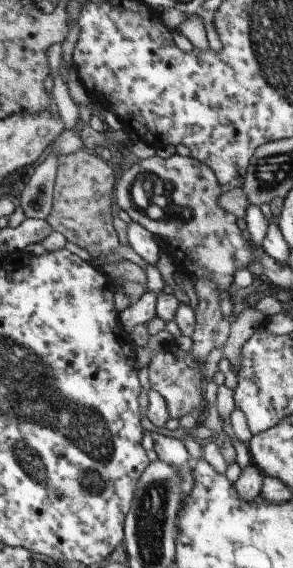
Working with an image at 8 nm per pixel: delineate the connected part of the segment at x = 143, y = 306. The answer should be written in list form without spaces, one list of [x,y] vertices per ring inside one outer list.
[[[158,279],[156,283],[147,282],[145,291],[129,308],[125,308],[120,313],[120,322],[128,333],[135,325],[147,324],[155,315],[157,293],[172,294],[172,289]]]

